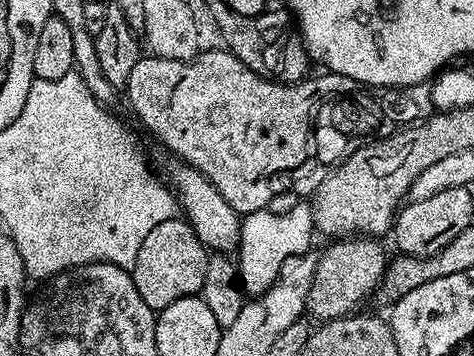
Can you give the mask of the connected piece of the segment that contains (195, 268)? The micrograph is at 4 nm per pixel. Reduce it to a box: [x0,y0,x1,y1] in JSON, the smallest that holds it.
[132,216,208,312]

